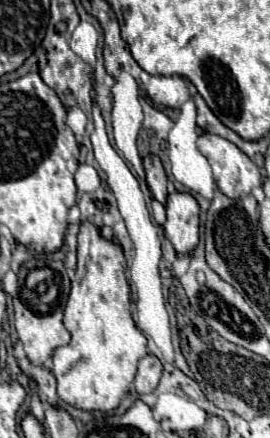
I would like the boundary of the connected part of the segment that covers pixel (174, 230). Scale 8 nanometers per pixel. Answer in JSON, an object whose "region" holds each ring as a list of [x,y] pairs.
{"region":[[[171,192],[167,200],[165,236],[177,254],[191,254],[199,244],[199,206],[191,194]]]}

